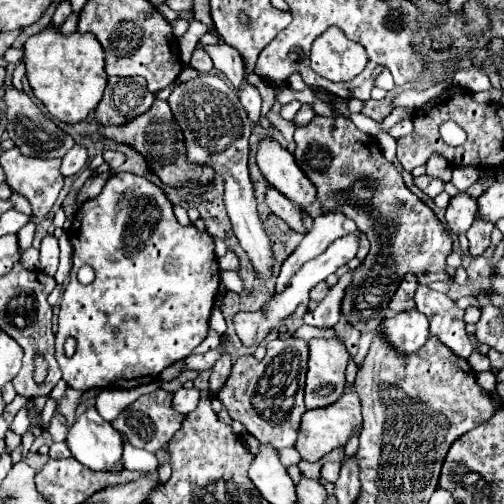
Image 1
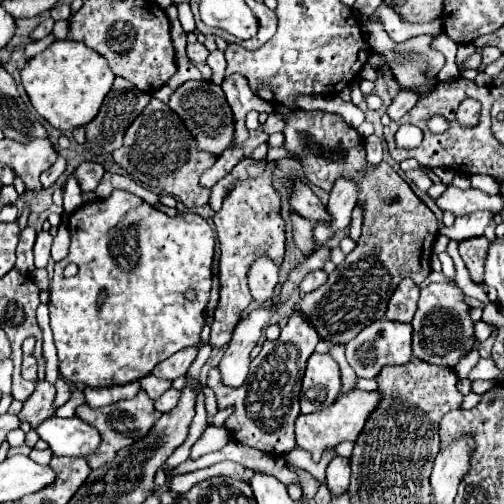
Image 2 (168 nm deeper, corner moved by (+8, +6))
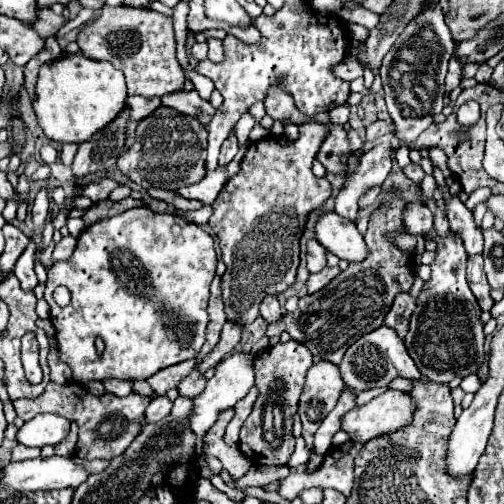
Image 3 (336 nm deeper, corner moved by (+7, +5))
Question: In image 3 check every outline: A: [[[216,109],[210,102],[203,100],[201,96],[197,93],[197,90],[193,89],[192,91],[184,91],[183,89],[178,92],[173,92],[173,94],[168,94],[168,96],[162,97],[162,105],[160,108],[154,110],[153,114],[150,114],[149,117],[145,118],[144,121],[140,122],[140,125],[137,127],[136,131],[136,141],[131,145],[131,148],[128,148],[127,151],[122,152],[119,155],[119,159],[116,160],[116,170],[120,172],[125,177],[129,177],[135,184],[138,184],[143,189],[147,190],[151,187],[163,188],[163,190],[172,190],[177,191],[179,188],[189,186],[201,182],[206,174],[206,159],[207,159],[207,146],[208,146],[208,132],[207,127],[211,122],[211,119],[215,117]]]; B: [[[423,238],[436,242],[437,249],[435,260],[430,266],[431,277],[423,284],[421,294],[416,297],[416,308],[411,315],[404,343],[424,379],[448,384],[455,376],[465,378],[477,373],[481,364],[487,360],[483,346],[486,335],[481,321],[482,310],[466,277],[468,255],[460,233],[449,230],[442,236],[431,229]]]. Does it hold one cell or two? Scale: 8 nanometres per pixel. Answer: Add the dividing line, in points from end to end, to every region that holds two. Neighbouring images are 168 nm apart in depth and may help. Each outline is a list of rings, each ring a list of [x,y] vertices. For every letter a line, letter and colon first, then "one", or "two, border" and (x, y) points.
A: two, border (162, 105), (173, 107), (178, 111), (191, 115), (205, 129)
B: one

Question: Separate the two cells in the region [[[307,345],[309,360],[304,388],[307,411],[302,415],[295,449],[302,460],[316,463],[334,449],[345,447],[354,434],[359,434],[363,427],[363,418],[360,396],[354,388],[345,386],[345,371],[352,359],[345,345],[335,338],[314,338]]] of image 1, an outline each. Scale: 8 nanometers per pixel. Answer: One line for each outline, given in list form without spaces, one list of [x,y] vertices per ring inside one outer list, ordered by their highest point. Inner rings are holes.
[[[314,338],[309,345],[304,399],[307,410],[333,405],[345,391],[345,371],[351,355],[337,339]]]
[[[346,387],[343,395],[333,405],[304,412],[295,449],[300,453],[302,460],[316,463],[320,459],[324,459],[334,449],[345,447],[354,434],[361,432],[362,427],[360,396],[356,394],[354,388]]]

